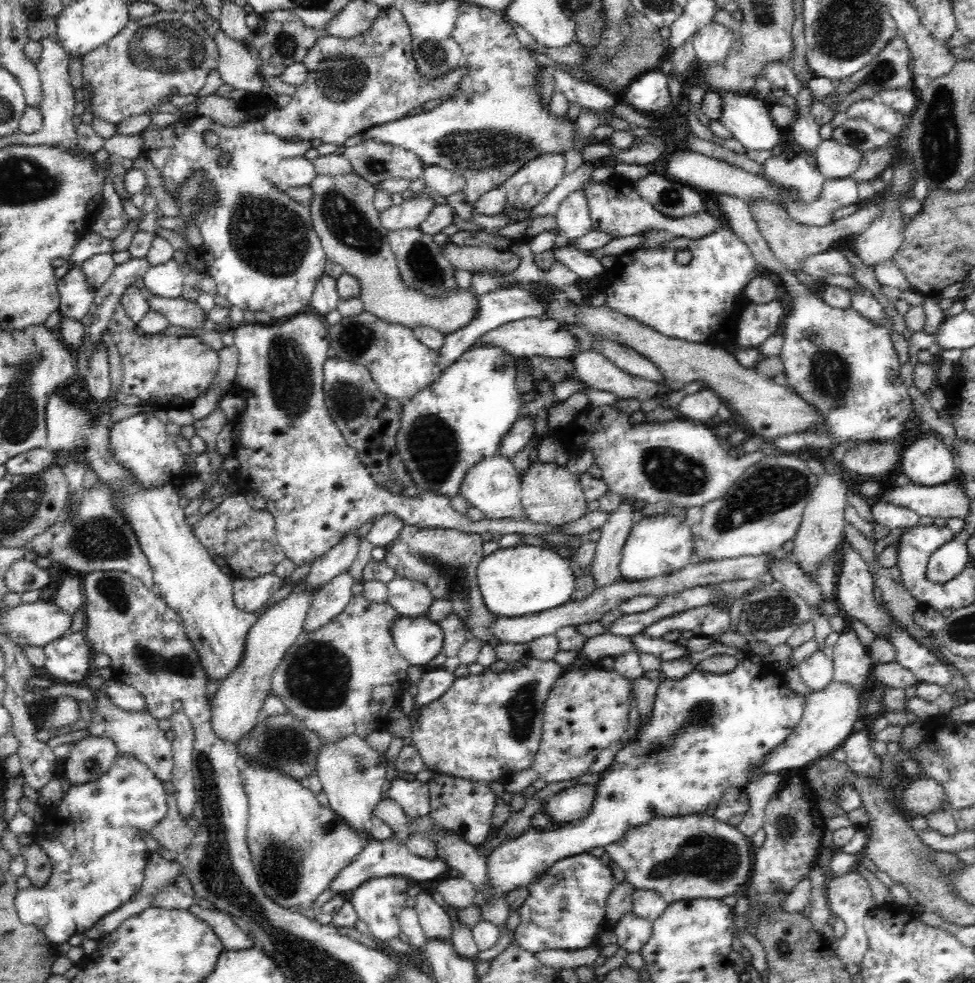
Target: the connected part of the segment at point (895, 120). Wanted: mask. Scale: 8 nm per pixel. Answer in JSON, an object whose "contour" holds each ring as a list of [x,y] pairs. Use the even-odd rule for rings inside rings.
{"contour":[[[879,100],[856,102],[855,105],[850,106],[846,115],[848,115],[848,119],[867,120],[874,127],[887,131],[893,136],[893,139],[897,139],[906,126],[905,115],[902,112]]]}

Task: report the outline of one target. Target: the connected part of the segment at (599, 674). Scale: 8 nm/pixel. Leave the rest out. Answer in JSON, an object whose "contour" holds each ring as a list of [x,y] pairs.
{"contour":[[[596,663],[584,670],[573,670],[564,673],[555,683],[546,699],[543,708],[543,728],[541,731],[540,746],[532,760],[532,770],[538,772],[539,778],[547,783],[572,780],[589,771],[590,764],[596,762],[596,756],[618,741],[628,739],[628,711],[630,710],[629,696],[631,684],[628,678],[616,670],[602,669]]]}

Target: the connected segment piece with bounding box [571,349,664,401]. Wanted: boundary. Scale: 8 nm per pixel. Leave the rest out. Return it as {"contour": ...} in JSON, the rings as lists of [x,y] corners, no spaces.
{"contour":[[[592,349],[574,356],[571,361],[575,363],[576,376],[586,385],[613,392],[618,400],[637,398],[642,401],[664,390],[655,379],[628,374]]]}

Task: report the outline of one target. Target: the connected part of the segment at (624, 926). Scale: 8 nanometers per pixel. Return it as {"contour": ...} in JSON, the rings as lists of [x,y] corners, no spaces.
{"contour":[[[633,911],[618,918],[613,929],[617,937],[617,944],[628,952],[638,952],[653,933],[653,922],[645,918],[638,918]]]}

